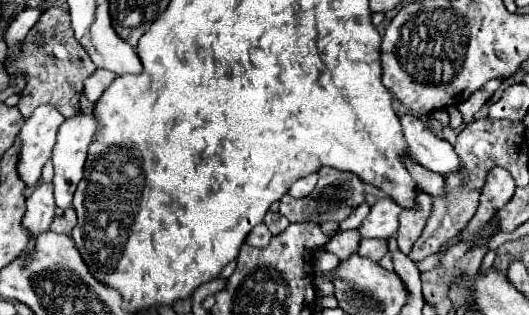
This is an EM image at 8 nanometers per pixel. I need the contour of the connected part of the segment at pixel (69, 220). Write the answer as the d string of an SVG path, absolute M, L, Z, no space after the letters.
M69 208L62 215L56 215L50 226L50 230L56 233L70 235L77 224L77 214L73 208Z

